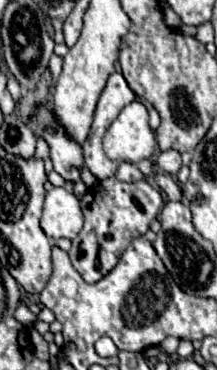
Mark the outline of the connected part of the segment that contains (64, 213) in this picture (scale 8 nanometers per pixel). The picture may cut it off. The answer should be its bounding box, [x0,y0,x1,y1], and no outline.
[40,188,84,240]

